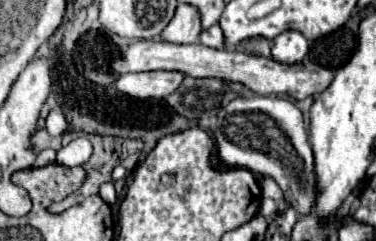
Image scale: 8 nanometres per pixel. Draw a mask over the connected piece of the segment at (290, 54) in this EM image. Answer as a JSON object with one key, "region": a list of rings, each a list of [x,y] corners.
{"region":[[[284,30],[280,36],[274,38],[274,48],[272,48],[272,58],[278,62],[302,62],[308,54],[308,40],[304,38],[302,32],[298,30]]]}

